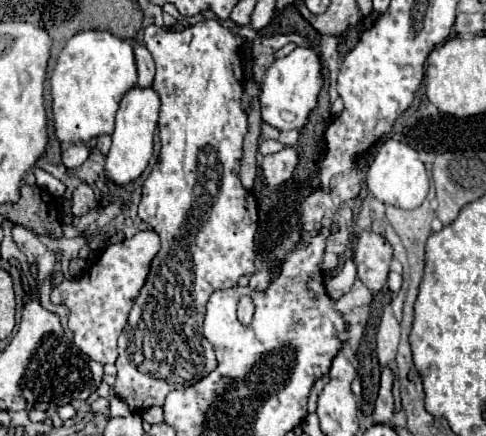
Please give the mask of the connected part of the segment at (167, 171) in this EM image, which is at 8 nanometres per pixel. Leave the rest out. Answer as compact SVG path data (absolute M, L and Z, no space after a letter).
M206 19L200 21L184 31L178 31L174 35L166 35L164 27L156 27L150 25L144 29L144 45L148 47L150 55L154 57L156 63L156 79L154 79L154 91L160 97L160 119L158 119L158 131L160 131L160 141L162 141L162 149L157 160L156 167L152 169L150 177L144 181L144 189L142 189L142 201L138 205L138 215L142 221L146 221L162 239L162 249L158 251L158 255L152 261L150 267L150 275L144 283L144 287L140 289L138 299L134 301L134 307L130 311L130 319L128 325L124 327L122 335L118 337L118 359L116 359L116 383L114 383L114 395L124 401L132 411L140 411L146 407L154 407L154 405L162 405L166 395L174 389L184 389L194 385L198 379L202 379L204 375L208 375L214 369L214 351L210 347L210 343L206 341L204 333L202 333L202 323L204 323L204 311L206 311L206 301L208 297L222 289L222 287L236 287L238 279L242 275L254 273L254 235L256 235L256 227L258 227L258 209L256 209L256 199L250 191L246 191L238 179L238 175L234 175L234 167L238 165L238 161L242 159L242 139L248 131L248 115L242 107L242 94L244 92L245 78L242 67L240 67L240 55L238 49L244 43L244 37L236 35L232 29L224 27L222 23L218 23L216 19Z

